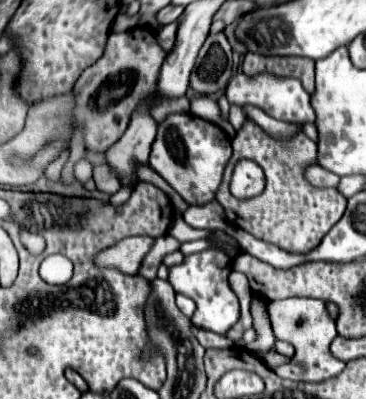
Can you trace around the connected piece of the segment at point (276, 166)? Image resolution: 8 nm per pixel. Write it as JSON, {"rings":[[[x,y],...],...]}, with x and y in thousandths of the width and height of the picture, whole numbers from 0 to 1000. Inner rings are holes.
{"rings":[[[672,301],[661,326],[645,331],[634,351],[634,371],[639,371],[639,386],[617,416],[612,451],[590,486],[590,501],[607,511],[617,531],[617,546],[639,566],[699,591],[705,602],[738,607],[770,627],[847,632],[852,622],[863,622],[945,526],[945,501],[940,491],[929,491],[929,481],[918,481],[913,471],[885,471],[885,476],[852,471],[831,451],[831,421],[842,411],[863,411],[863,356],[847,351],[836,336],[814,331],[814,341],[792,351],[792,361],[760,361],[760,351],[749,351],[743,341],[727,341],[727,331],[705,321],[705,311],[694,311],[689,301]],[[661,396],[694,401],[727,436],[721,481],[678,501],[639,496],[626,476],[639,416]]]}

